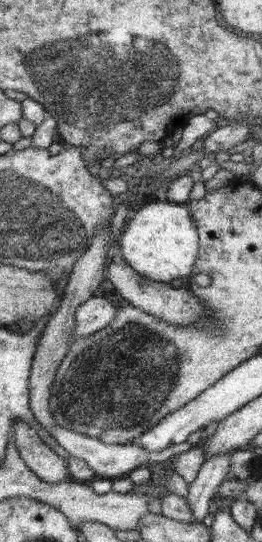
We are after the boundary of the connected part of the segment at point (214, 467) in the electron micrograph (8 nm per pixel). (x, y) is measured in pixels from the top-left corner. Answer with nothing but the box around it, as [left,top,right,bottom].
[185,452,233,522]

